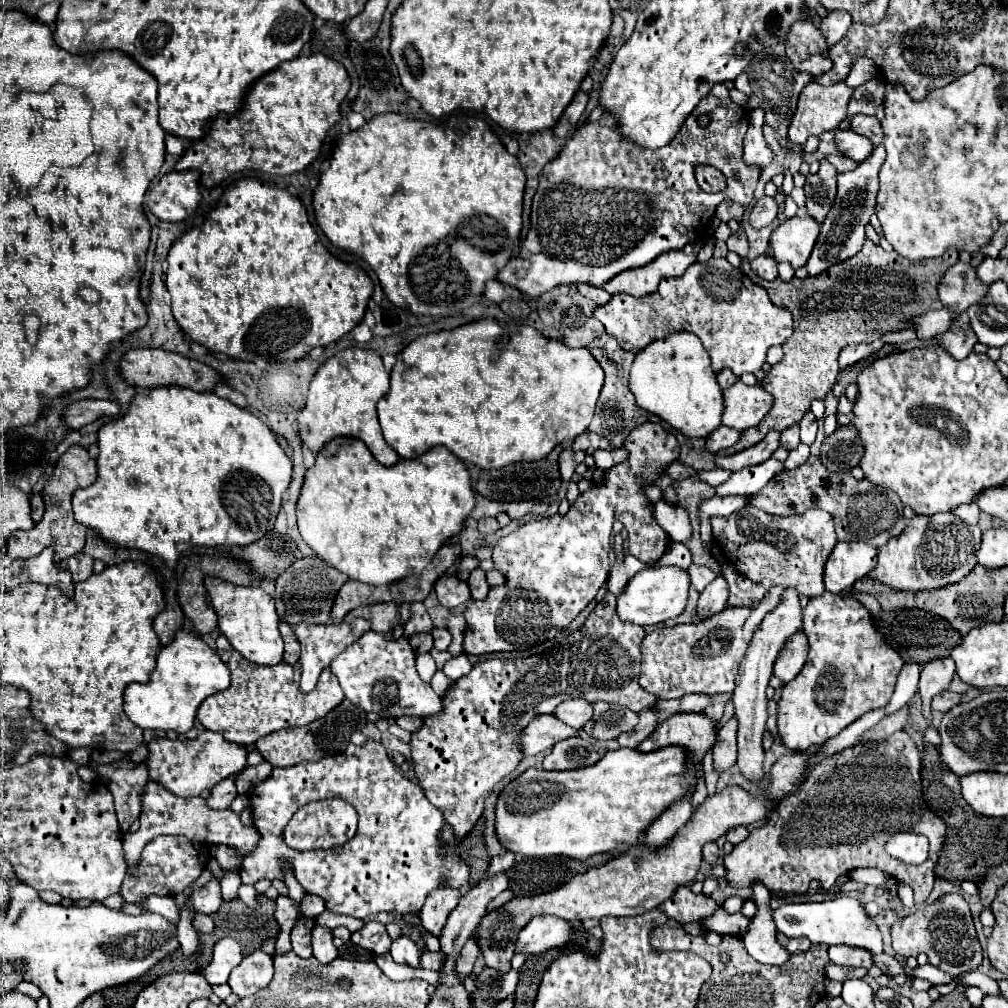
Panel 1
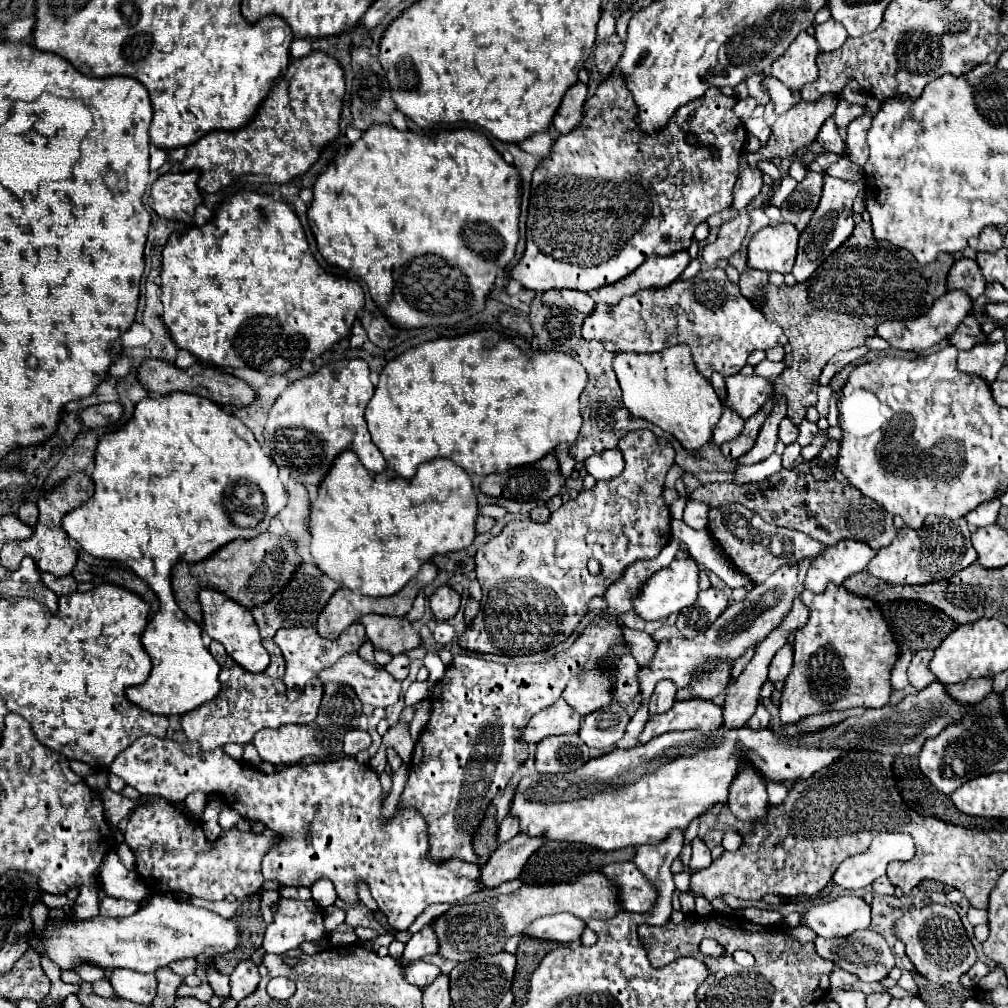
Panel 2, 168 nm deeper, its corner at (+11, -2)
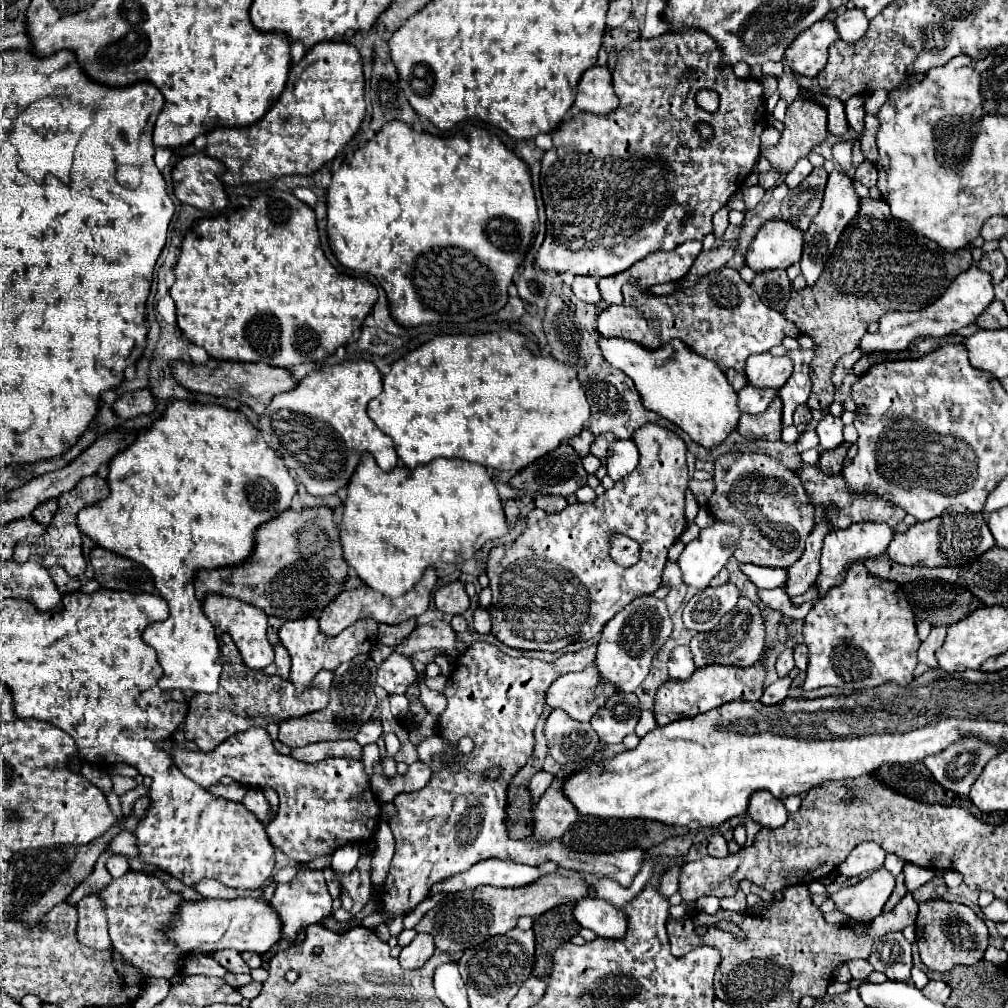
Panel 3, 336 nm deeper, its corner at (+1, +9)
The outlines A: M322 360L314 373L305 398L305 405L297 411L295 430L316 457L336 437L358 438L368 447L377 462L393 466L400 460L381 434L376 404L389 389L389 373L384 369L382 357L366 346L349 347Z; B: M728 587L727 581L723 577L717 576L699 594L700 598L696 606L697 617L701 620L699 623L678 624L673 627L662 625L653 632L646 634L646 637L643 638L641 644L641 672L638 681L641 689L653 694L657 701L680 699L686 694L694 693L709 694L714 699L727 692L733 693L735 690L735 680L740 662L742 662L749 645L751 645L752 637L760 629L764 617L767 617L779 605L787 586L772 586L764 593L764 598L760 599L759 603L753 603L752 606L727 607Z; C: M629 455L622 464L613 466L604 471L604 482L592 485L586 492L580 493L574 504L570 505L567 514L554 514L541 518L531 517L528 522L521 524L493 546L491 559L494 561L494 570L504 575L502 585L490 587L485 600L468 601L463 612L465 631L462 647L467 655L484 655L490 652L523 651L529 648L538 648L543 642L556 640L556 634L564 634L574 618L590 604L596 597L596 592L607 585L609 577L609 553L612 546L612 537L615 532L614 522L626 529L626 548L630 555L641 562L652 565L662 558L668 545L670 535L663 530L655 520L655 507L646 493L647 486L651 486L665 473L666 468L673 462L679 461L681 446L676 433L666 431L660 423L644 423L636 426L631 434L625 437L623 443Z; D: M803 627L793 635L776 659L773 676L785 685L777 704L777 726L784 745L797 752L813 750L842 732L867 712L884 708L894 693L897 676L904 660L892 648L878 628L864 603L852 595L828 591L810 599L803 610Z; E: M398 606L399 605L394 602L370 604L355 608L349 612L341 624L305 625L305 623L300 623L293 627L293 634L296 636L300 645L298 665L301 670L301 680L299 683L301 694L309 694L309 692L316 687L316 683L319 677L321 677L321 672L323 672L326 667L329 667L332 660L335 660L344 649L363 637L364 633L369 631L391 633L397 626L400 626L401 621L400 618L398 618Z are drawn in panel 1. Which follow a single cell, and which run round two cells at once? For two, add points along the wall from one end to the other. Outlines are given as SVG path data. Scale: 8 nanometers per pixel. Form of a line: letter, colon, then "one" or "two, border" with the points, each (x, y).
A: one
B: two, border (727, 607), (714, 615), (701, 621)
C: one
D: two, border (802, 630), (808, 643), (806, 658), (798, 673), (785, 685)
E: two, border (344, 621), (348, 622), (356, 617), (363, 617), (370, 622), (371, 630)

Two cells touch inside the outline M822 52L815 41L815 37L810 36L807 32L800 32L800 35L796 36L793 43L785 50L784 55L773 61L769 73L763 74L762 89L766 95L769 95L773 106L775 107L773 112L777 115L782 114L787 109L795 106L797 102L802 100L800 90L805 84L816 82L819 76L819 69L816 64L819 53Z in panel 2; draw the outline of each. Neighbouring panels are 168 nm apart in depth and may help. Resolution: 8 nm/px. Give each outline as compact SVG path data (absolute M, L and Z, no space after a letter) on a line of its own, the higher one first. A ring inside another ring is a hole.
M800 32L784 55L773 61L769 74L786 88L800 91L805 84L816 82L819 76L816 60L820 52L815 37Z
M769 73L763 74L760 85L762 85L766 95L769 95L771 102L773 102L775 107L773 112L777 115L782 114L802 100L800 91L786 88L785 84L781 83L778 78L772 77Z

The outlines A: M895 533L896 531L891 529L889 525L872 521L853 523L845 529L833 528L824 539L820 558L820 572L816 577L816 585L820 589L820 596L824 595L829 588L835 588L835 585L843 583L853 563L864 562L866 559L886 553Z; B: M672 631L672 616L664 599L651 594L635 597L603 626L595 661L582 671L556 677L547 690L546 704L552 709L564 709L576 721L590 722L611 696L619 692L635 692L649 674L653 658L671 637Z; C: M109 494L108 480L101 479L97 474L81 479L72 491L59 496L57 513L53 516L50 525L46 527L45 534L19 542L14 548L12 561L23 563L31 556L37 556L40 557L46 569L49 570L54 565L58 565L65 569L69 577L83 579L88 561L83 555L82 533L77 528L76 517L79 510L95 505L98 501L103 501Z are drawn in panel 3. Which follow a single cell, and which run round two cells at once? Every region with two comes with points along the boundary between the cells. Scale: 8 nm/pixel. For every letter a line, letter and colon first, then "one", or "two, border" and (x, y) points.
A: one
B: two, border (595, 662), (599, 676), (613, 683), (620, 691)
C: one

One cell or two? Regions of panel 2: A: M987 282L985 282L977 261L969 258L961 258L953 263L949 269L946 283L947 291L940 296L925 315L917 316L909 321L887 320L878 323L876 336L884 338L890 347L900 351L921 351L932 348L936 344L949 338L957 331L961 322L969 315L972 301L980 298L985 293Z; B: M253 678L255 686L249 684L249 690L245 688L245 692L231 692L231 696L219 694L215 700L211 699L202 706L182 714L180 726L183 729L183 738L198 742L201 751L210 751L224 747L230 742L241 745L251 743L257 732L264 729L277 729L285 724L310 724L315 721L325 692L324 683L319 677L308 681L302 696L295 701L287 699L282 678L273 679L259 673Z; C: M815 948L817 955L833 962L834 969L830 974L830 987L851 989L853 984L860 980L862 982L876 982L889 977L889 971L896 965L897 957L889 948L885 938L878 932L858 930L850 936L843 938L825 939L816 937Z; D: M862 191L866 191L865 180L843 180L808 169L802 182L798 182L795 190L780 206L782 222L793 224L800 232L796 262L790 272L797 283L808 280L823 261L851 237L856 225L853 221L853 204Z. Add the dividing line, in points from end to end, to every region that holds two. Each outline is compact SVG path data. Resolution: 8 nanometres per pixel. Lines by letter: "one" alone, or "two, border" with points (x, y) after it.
A: two, border (947, 291), (950, 289), (962, 289), (971, 301)
B: one
C: two, border (835, 968), (845, 969), (859, 979)
D: two, border (824, 175), (821, 195), (816, 208), (808, 224), (800, 233)

